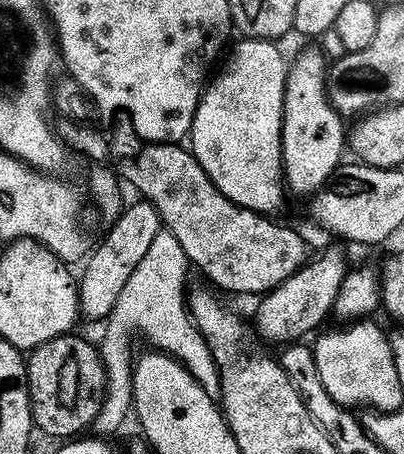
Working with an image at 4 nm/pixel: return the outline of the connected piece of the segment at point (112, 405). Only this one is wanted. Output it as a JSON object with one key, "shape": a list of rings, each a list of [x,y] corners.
{"shape":[[[166,228],[161,229],[159,234],[153,237],[153,242],[149,245],[149,250],[145,252],[145,256],[141,258],[141,262],[137,264],[137,268],[133,268],[129,280],[124,288],[121,289],[120,295],[117,296],[115,306],[105,320],[107,328],[103,334],[101,344],[98,343],[97,349],[99,351],[99,357],[103,362],[103,371],[106,373],[107,386],[104,390],[102,407],[99,409],[98,415],[94,418],[91,425],[94,435],[102,438],[110,437],[111,435],[109,434],[115,433],[120,428],[127,414],[129,416],[133,404],[131,401],[133,353],[131,354],[130,348],[135,336],[139,334],[145,341],[152,342],[155,345],[152,347],[156,351],[167,354],[171,358],[179,361],[193,376],[193,380],[197,380],[197,384],[201,384],[201,388],[205,388],[205,392],[211,398],[218,399],[220,397],[219,367],[216,366],[213,356],[201,336],[201,332],[195,326],[195,323],[191,321],[191,315],[188,312],[185,301],[185,291],[188,289],[187,270],[189,271],[189,263],[185,252],[181,248],[181,244],[177,244],[177,236],[173,236],[170,230]]]}

